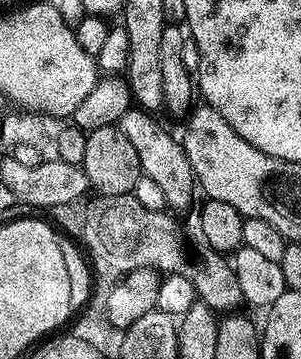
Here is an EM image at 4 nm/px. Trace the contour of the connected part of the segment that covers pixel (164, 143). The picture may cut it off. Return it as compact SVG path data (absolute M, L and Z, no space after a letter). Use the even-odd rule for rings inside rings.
M134 106L122 117L118 123L120 130L125 132L132 148L140 157L142 173L148 180L152 180L164 192L164 200L171 211L190 210L194 206L194 190L199 189L194 179L191 162L187 158L186 150L181 141L158 120L151 111Z

